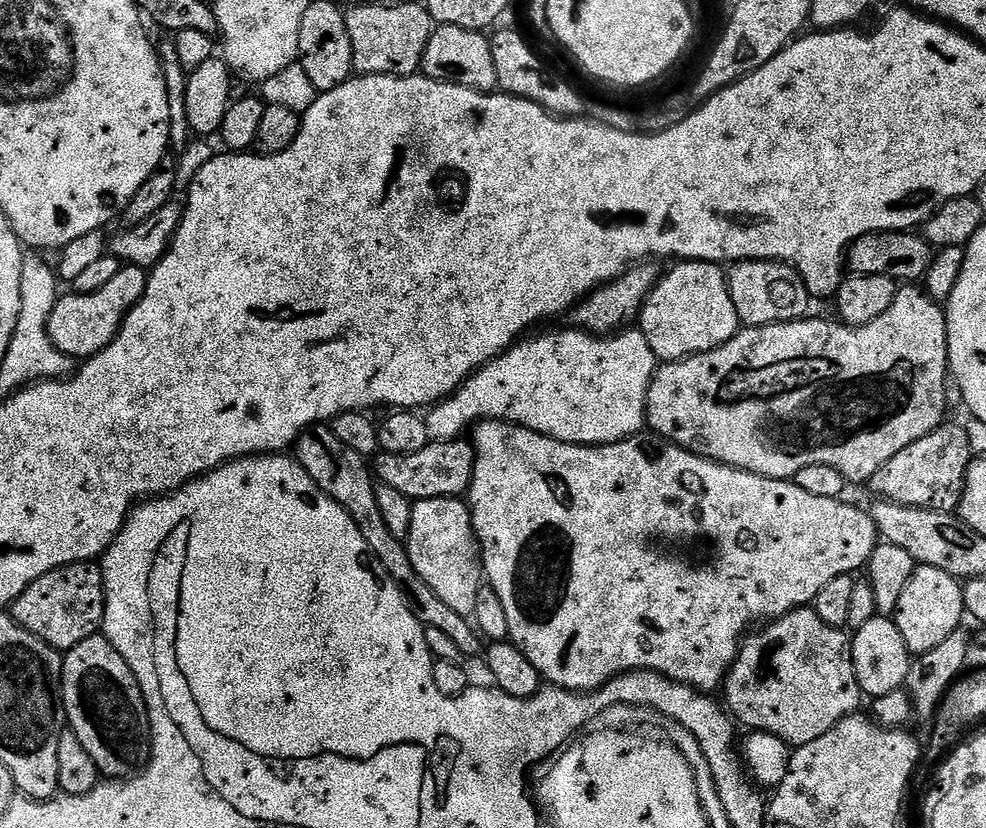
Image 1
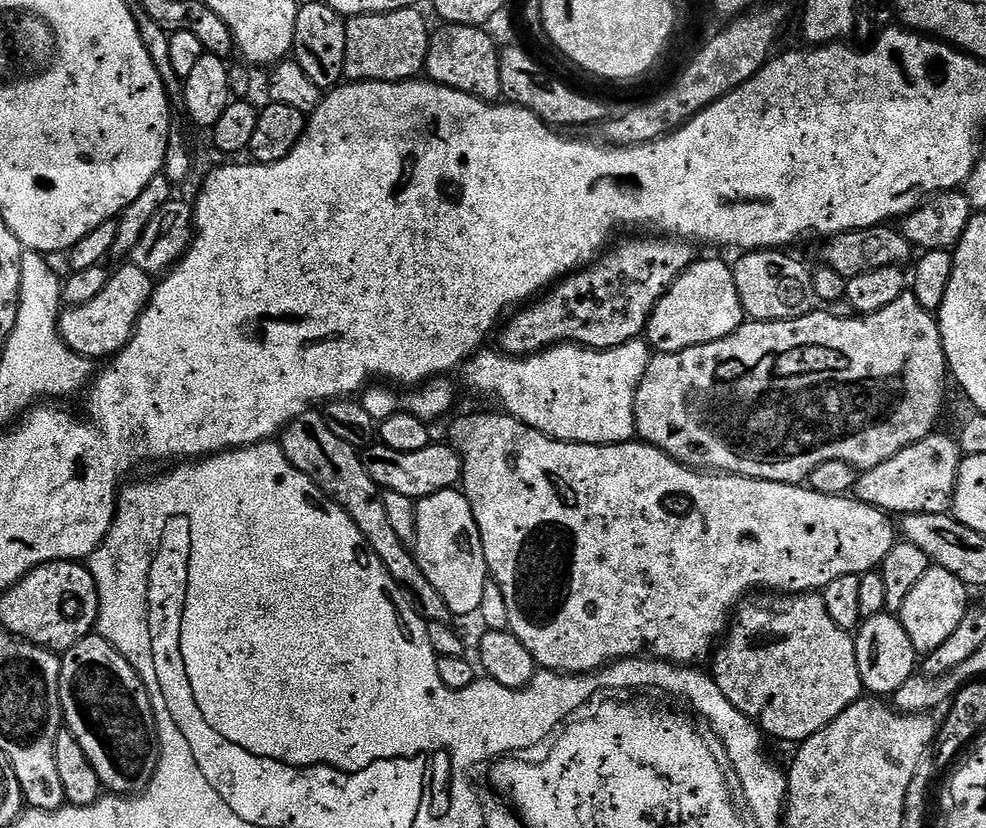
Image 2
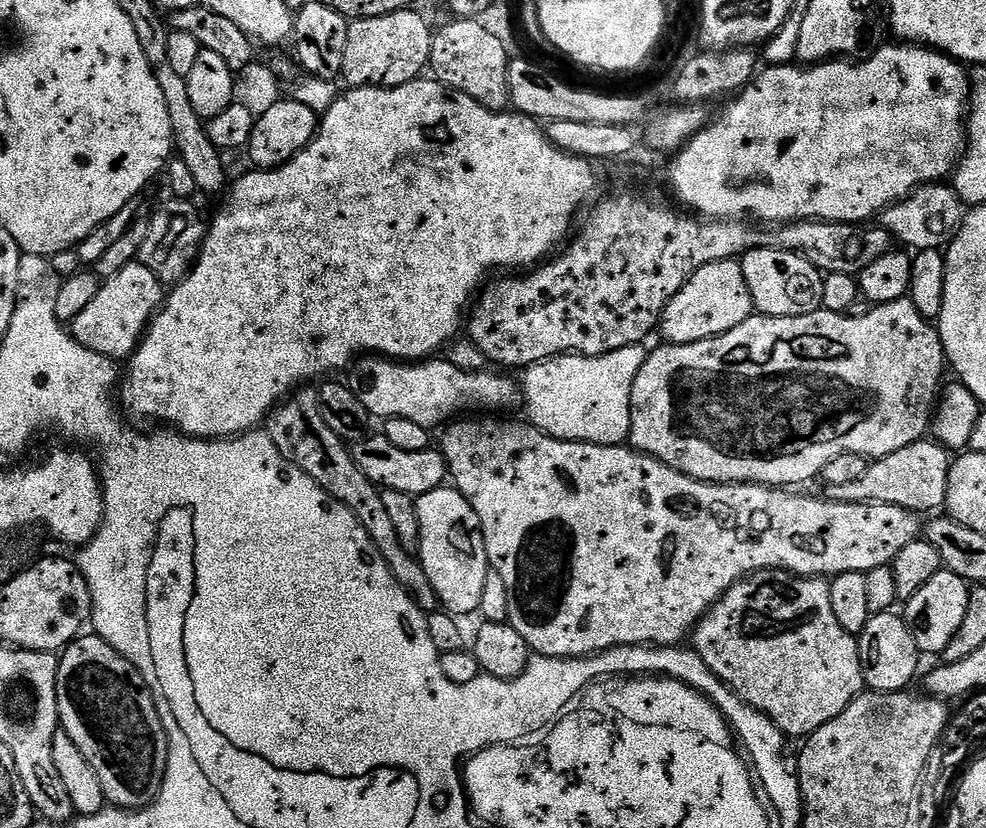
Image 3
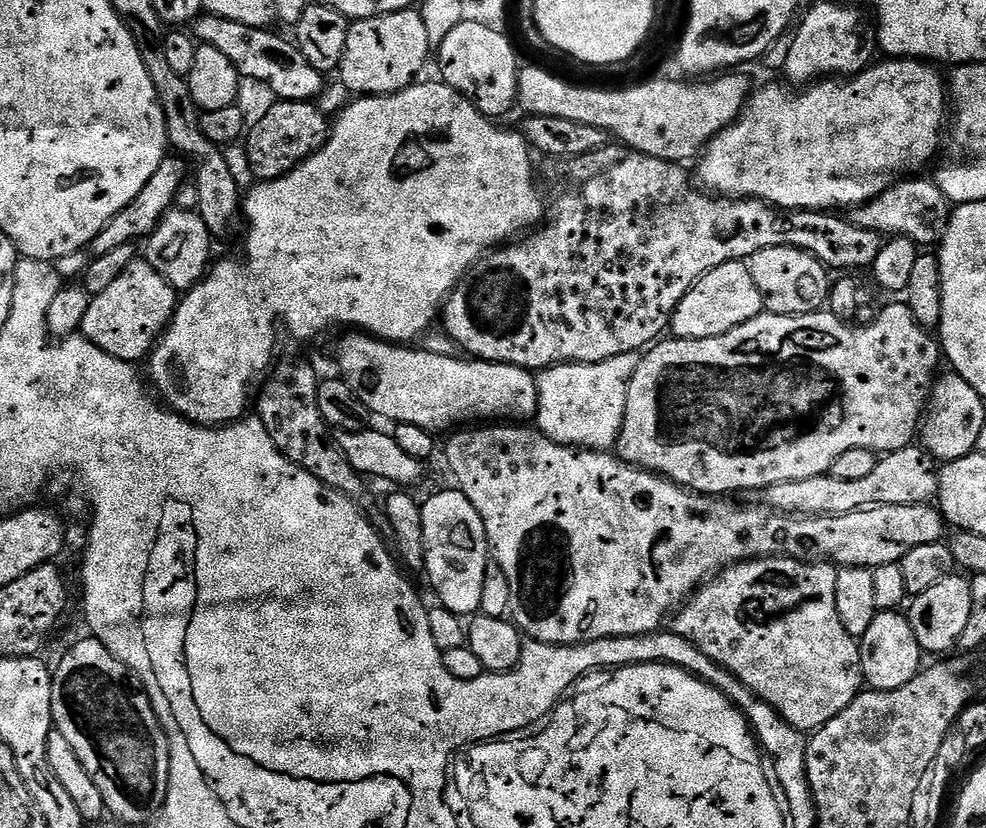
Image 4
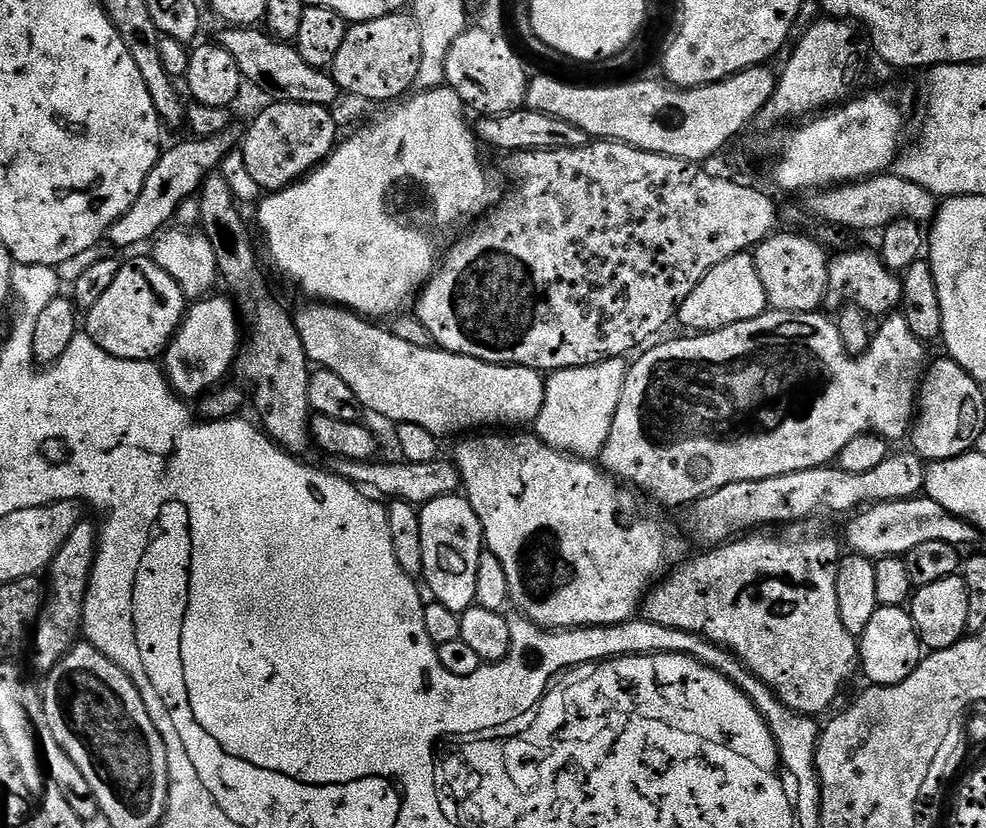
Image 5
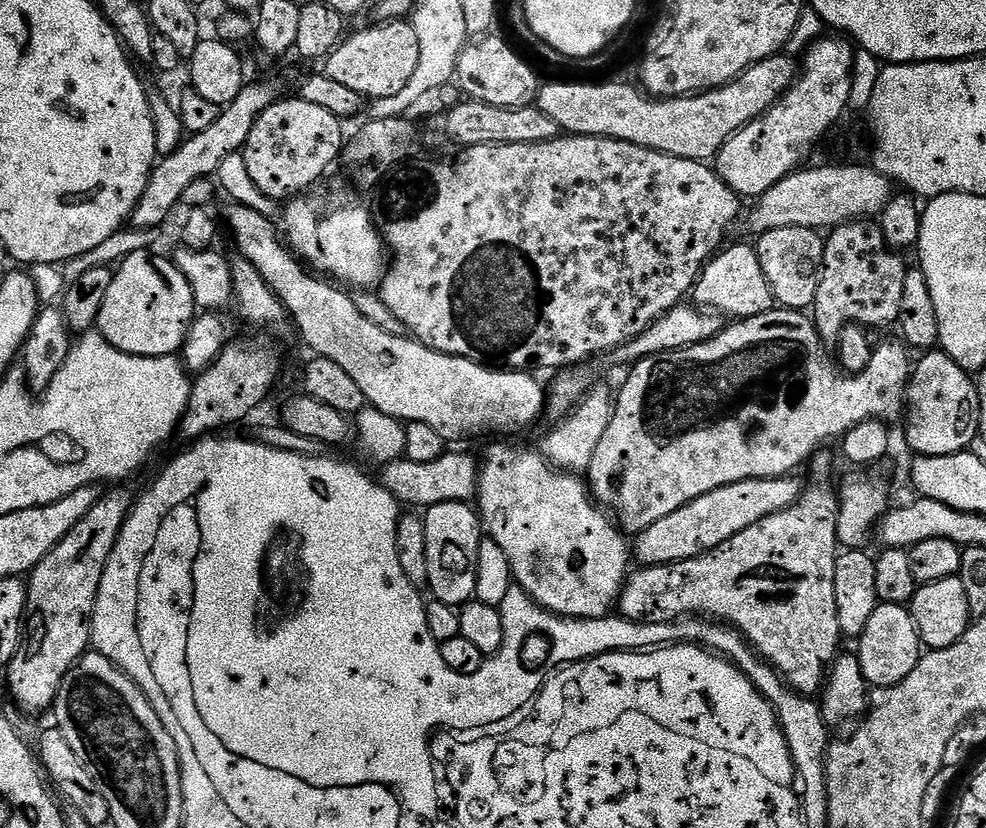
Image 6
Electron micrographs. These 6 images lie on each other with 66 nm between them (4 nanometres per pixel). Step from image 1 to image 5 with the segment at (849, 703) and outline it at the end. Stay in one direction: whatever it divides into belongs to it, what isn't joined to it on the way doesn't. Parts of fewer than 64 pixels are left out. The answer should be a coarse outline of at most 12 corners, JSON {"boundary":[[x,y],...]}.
{"boundary":[[816,522],[725,542],[644,597],[819,717],[857,675]]}

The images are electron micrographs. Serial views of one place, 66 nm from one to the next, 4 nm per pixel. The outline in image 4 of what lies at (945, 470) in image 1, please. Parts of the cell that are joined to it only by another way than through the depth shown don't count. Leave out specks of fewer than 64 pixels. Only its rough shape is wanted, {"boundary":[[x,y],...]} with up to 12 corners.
{"boundary":[[923,446],[881,455],[867,478],[772,484],[785,516],[929,503],[938,464]]}

